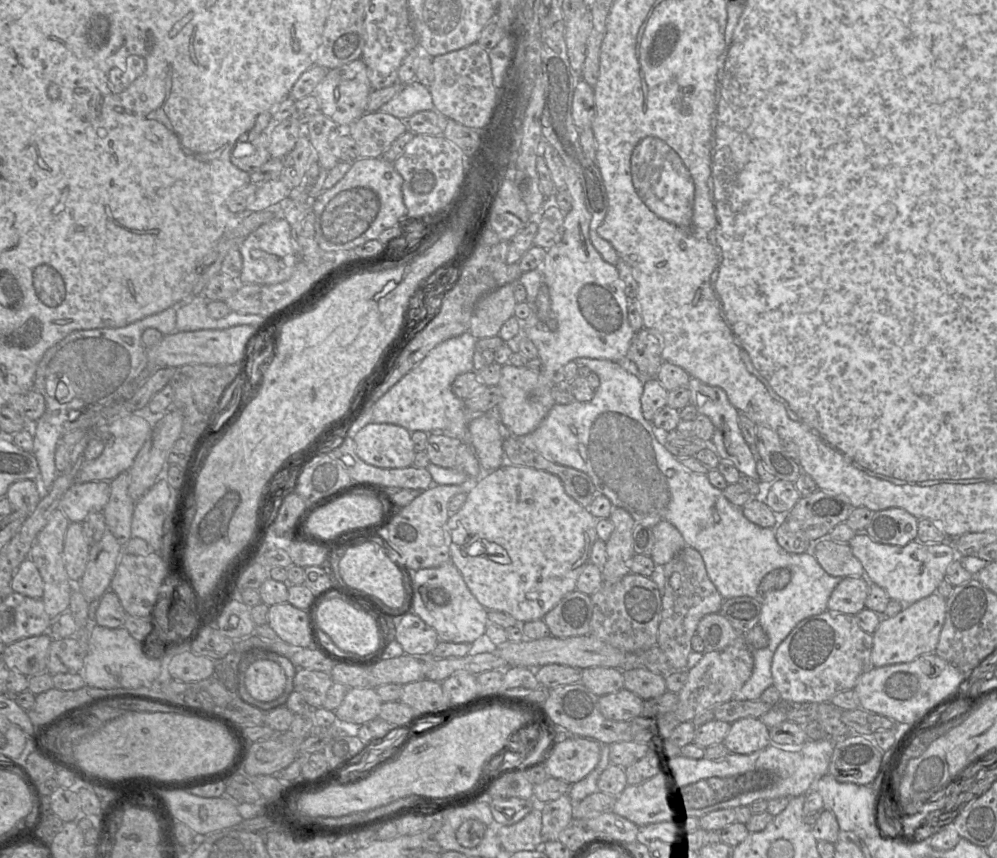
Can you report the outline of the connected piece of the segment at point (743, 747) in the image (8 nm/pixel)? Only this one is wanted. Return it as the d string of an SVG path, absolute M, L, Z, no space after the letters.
M742 718L731 724L722 742L734 754L751 754L771 743L769 728L759 718Z

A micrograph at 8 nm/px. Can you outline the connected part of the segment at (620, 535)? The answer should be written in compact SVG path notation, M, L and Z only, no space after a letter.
M619 507L612 509L609 519L614 530L606 542L607 561L602 577L604 582L616 582L630 573L630 563L635 555L632 532L636 523L625 509Z

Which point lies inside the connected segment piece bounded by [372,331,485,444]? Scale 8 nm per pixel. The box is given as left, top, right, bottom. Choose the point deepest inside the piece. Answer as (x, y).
(422, 400)

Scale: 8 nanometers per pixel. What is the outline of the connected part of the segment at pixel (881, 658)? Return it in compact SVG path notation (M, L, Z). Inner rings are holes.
M937 592L915 603L905 605L893 617L882 617L874 631L871 663L873 667L908 663L917 657L935 652L945 620L946 599Z

